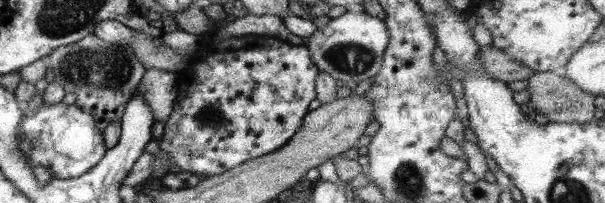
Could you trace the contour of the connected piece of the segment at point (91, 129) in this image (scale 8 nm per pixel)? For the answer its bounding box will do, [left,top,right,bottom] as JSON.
[16,102,108,179]

